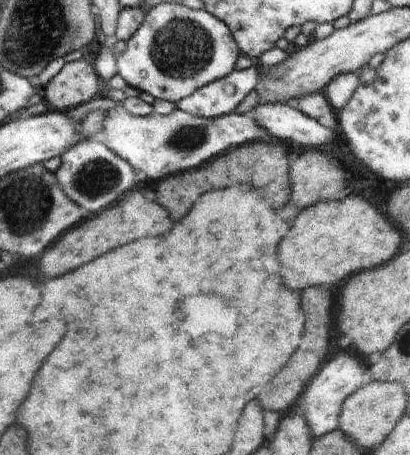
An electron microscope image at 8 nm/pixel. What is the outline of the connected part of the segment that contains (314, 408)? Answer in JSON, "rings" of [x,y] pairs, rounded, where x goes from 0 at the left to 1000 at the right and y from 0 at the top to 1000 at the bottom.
{"rings":[[[856,769],[856,776],[817,780],[788,811],[778,813],[778,824],[768,824],[759,833],[763,837],[749,846],[744,864],[734,864],[739,873],[732,868],[724,884],[739,901],[741,919],[759,943],[763,965],[768,965],[827,943],[841,881],[876,853],[905,840],[905,820],[898,811],[898,796]]]}

